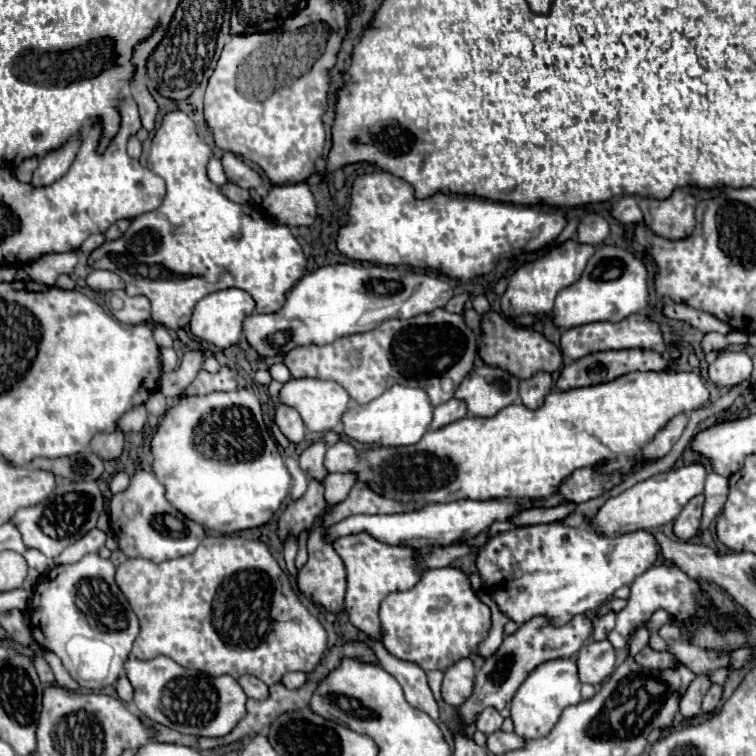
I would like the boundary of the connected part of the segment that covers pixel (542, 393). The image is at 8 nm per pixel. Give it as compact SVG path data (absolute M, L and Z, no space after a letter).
M540 372L520 382L520 398L526 408L536 410L544 404L544 398L550 392L550 388L552 388L552 376L548 372Z

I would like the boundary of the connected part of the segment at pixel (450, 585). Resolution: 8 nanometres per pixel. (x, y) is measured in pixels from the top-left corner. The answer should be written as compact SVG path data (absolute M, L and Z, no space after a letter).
M454 566L434 568L434 570L428 568L420 574L420 582L416 582L412 590L388 594L380 606L380 622L384 632L382 644L392 656L400 660L416 662L424 670L442 670L442 672L450 668L454 662L468 658L472 652L476 652L478 644L488 636L492 624L490 608L476 596L466 572Z

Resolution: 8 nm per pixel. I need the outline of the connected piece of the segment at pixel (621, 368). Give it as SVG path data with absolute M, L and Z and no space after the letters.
M608 350L608 352L594 352L588 354L580 360L574 360L570 366L566 366L560 372L560 378L556 382L556 386L560 390L572 390L572 388L580 388L580 386L592 386L592 384L602 384L602 382L610 382L616 380L624 374L636 372L636 370L656 370L662 372L668 366L668 358L652 352L652 350Z

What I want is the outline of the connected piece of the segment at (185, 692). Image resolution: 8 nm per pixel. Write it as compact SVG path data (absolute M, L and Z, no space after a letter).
M158 656L154 660L136 660L130 658L126 662L126 674L134 686L134 702L138 706L138 710L148 716L152 722L164 724L172 730L178 730L182 734L194 734L194 736L210 736L210 738L218 738L218 736L226 736L232 732L232 728L238 724L238 720L242 720L246 716L246 694L240 688L238 680L232 676L210 676L204 672L192 674L188 672L184 666L176 664L172 658L168 656Z

